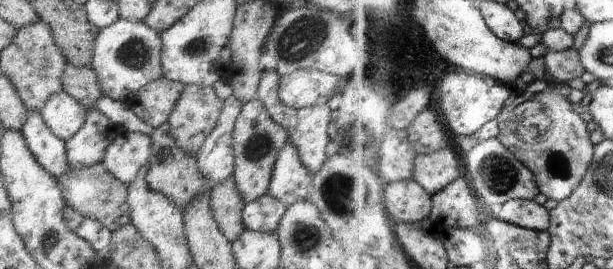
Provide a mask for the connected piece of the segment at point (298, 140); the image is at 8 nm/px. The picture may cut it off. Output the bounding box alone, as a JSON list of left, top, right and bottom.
[256,70,334,175]

